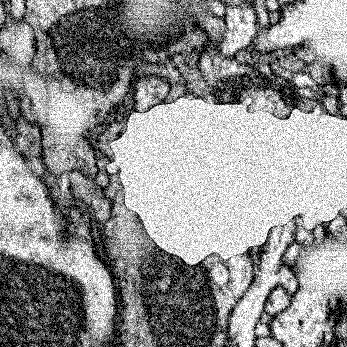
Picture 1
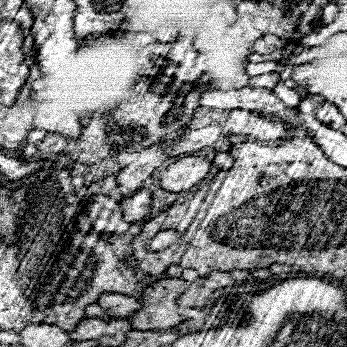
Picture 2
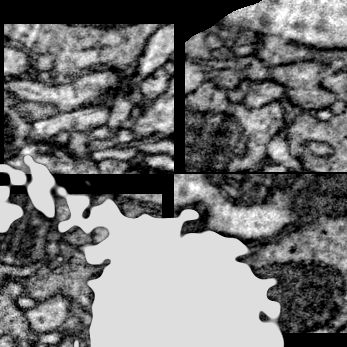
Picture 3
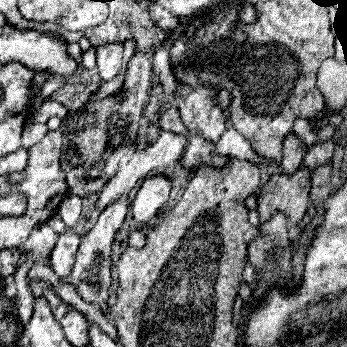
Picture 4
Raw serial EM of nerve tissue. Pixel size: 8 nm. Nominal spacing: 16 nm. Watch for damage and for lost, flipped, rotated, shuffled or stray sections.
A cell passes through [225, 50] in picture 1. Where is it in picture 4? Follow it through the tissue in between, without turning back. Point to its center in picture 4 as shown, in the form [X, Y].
[109, 57]

